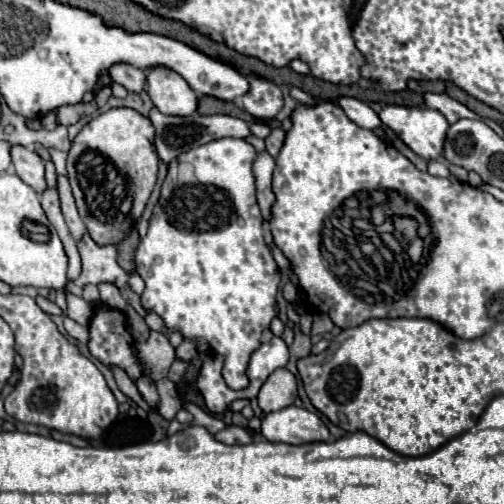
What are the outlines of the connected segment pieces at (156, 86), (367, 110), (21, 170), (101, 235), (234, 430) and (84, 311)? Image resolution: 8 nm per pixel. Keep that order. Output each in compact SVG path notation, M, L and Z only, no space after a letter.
M152 68L148 72L146 92L162 114L188 116L198 108L198 94L180 74L170 68Z
M340 98L340 106L346 112L346 116L352 122L356 122L360 128L368 128L368 130L384 128L384 124L378 118L378 114L366 102L362 102L362 100L356 100L356 98Z
M12 146L12 162L16 174L38 194L42 194L48 188L44 178L44 162L36 152L30 152L24 146Z
M112 108L92 118L68 152L68 180L78 212L98 244L118 244L142 216L158 174L152 122L132 108Z
M226 426L218 434L214 434L214 438L224 444L250 444L254 440L252 432L246 428L240 428L240 426Z
M66 292L66 300L68 300L68 310L66 310L66 314L68 314L72 320L76 320L78 324L88 326L88 324L90 324L90 318L92 318L92 314L94 314L92 306L90 306L88 302L84 302L84 298L76 298L76 296L70 294L70 292Z

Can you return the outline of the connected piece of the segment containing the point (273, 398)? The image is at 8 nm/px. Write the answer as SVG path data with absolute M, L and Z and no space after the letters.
M274 370L258 392L258 406L262 408L262 412L282 410L294 402L296 390L296 376L290 370Z

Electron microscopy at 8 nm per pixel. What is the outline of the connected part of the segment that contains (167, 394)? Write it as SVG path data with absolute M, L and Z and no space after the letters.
M167 377L155 383L159 394L158 412L166 420L171 421L182 408L182 402L177 393L175 383Z

